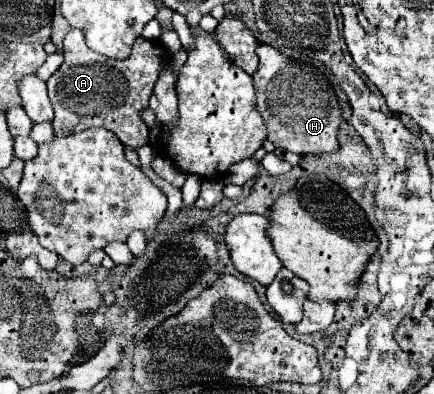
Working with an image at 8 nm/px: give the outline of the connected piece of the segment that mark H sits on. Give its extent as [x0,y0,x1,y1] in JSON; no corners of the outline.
[253,45,341,153]

